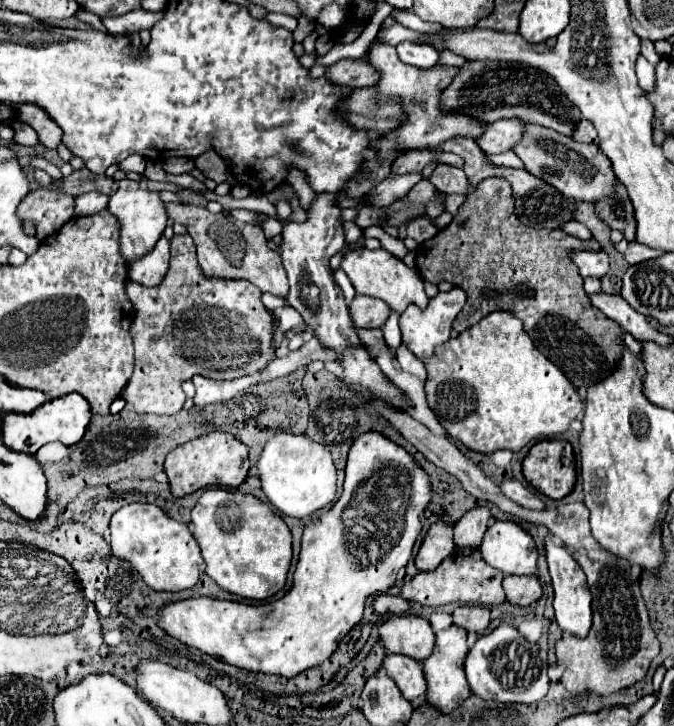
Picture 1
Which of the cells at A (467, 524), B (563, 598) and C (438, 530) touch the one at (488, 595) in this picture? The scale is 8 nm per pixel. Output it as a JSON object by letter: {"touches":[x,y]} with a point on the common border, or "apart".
{"A":{"touches":[467,547]},"B":"apart","C":{"touches":[439,564]}}

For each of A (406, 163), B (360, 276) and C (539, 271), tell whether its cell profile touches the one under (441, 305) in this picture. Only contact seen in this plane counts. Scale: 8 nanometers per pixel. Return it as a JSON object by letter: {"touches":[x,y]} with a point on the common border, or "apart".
{"A":"apart","B":{"touches":[417,306]},"C":{"touches":[462,305]}}

